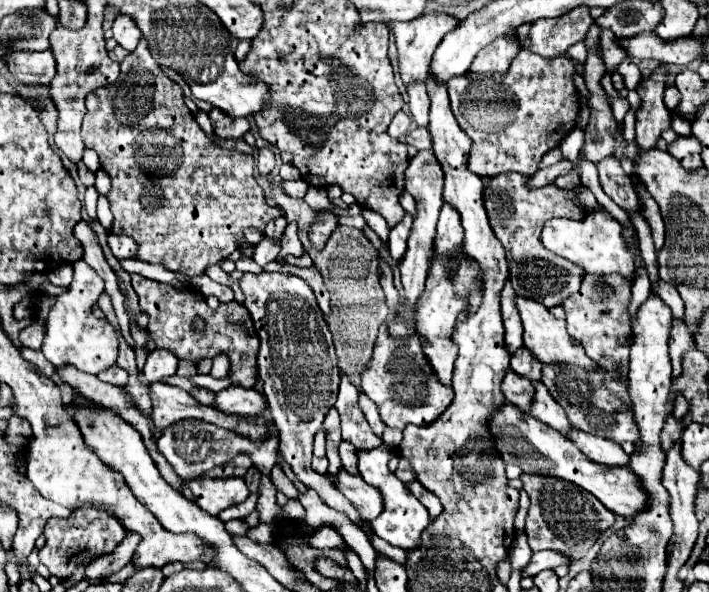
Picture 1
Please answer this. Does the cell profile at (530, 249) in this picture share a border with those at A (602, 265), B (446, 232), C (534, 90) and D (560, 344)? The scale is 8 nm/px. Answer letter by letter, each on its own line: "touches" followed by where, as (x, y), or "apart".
A: touches (556, 253)
B: apart
C: touches (507, 172)
D: touches (535, 301)

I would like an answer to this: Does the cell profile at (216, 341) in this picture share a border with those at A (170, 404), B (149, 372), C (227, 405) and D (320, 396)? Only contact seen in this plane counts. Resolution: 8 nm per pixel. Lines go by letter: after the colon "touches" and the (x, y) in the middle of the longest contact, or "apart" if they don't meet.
A: apart
B: touches (170, 352)
C: touches (242, 386)
D: touches (258, 336)

